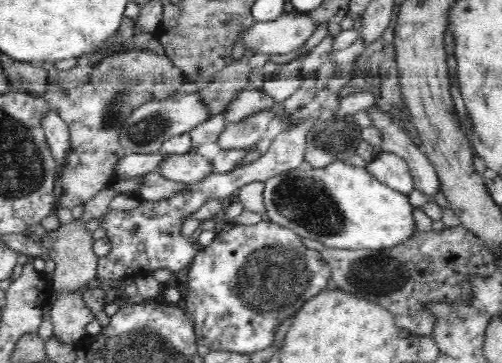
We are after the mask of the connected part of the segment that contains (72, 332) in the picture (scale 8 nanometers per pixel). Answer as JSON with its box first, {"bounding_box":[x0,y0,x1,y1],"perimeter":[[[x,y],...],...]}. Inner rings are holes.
{"bounding_box":[50,291,96,344],"perimeter":[[[81,291],[57,296],[50,311],[53,335],[62,343],[75,344],[87,334],[86,325],[92,323],[96,315],[86,307]]]}

